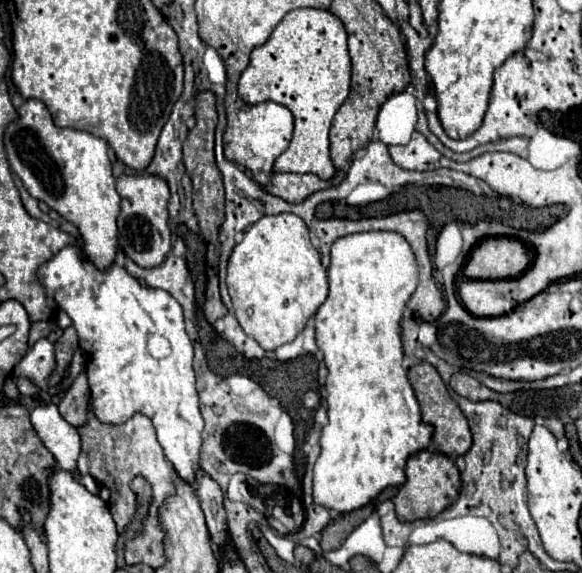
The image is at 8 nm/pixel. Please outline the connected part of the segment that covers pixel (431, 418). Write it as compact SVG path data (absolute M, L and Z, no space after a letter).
M418 363L414 367L408 369L408 379L414 387L414 393L416 393L416 399L420 403L420 413L422 413L422 419L430 425L434 425L434 437L432 437L432 443L436 447L438 453L450 457L450 459L456 459L456 457L462 457L470 451L472 447L472 433L470 433L470 427L468 427L468 421L464 417L464 413L460 411L458 403L450 397L448 393L448 387L444 385L444 381L440 379L438 371L430 365L430 363Z

